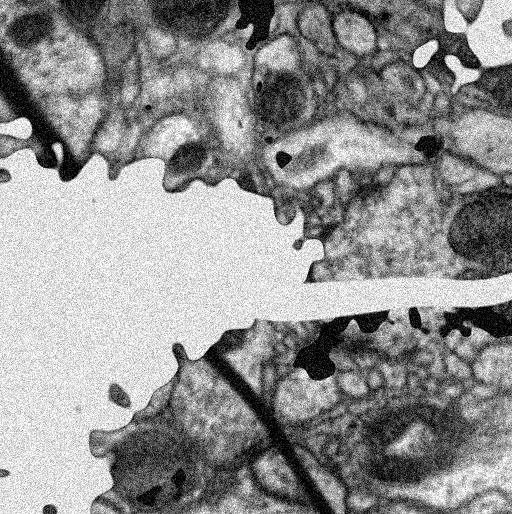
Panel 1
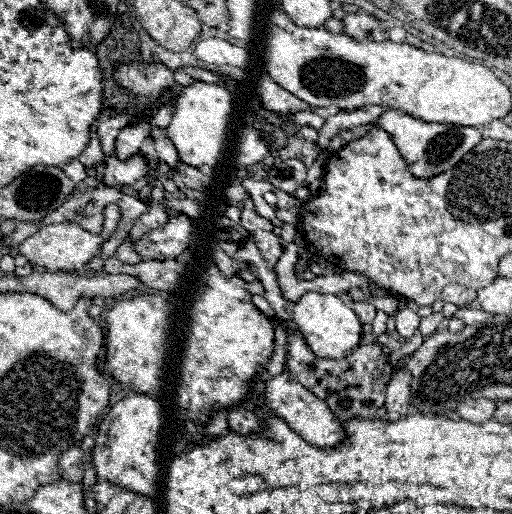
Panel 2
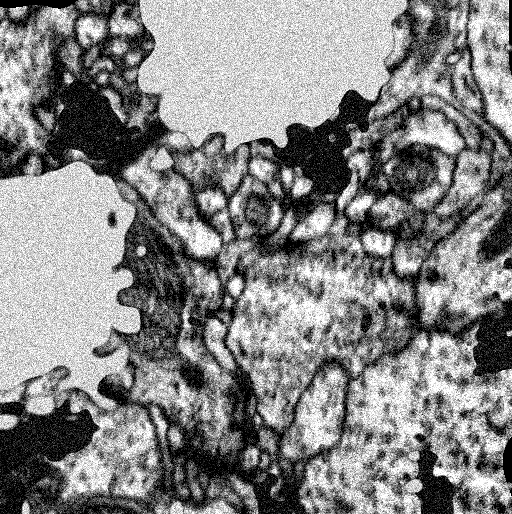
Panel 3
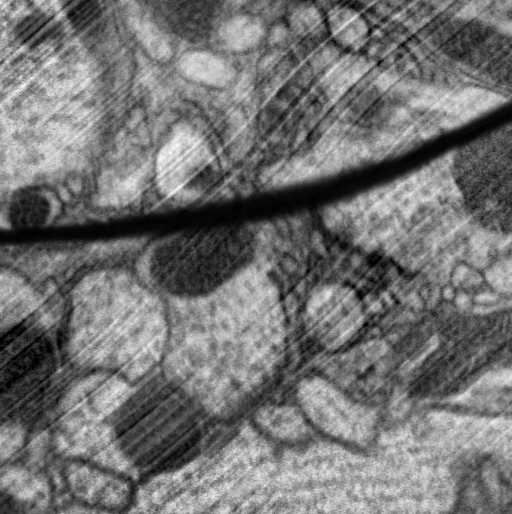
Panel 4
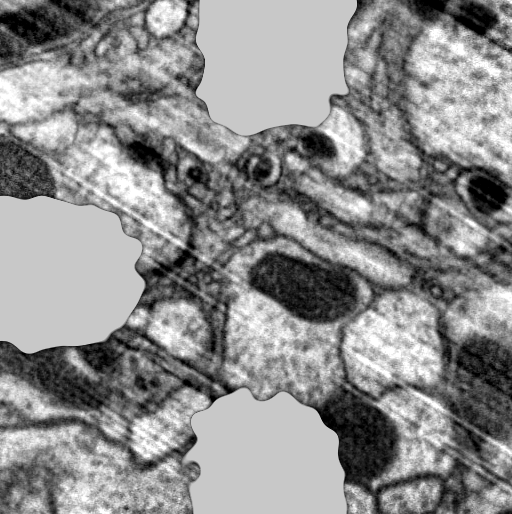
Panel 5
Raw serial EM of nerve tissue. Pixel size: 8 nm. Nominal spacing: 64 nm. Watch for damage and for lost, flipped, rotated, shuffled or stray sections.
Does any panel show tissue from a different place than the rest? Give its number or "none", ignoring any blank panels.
3

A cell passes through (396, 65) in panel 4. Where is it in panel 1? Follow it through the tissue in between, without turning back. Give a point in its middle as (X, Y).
(403, 82)

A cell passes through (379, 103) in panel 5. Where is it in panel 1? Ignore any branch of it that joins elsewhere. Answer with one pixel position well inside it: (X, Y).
(129, 82)

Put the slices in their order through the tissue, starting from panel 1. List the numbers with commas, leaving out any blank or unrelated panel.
1, 5, 4, 2

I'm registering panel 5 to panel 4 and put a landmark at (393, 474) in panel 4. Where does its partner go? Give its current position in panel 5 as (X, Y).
(115, 486)

